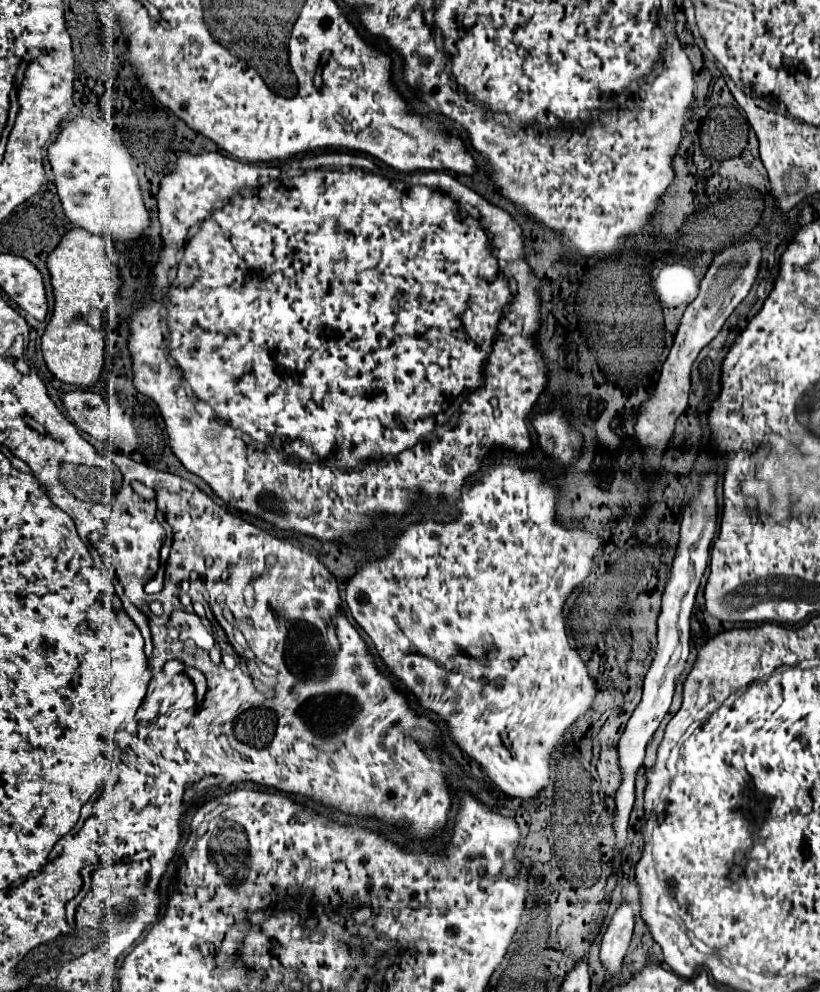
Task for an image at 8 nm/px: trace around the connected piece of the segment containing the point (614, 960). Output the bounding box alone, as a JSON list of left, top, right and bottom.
[600,901,634,973]

